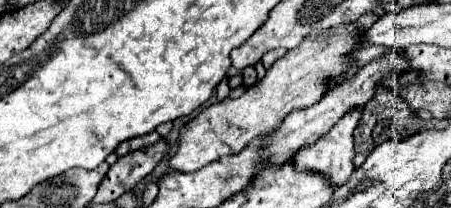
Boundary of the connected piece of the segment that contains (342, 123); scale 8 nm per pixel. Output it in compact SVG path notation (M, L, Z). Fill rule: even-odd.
M357 108L345 112L327 134L323 134L315 144L303 146L295 154L293 160L295 166L321 172L329 176L333 184L347 182L351 172L355 170L353 130L357 128L359 118L361 118L361 110Z

